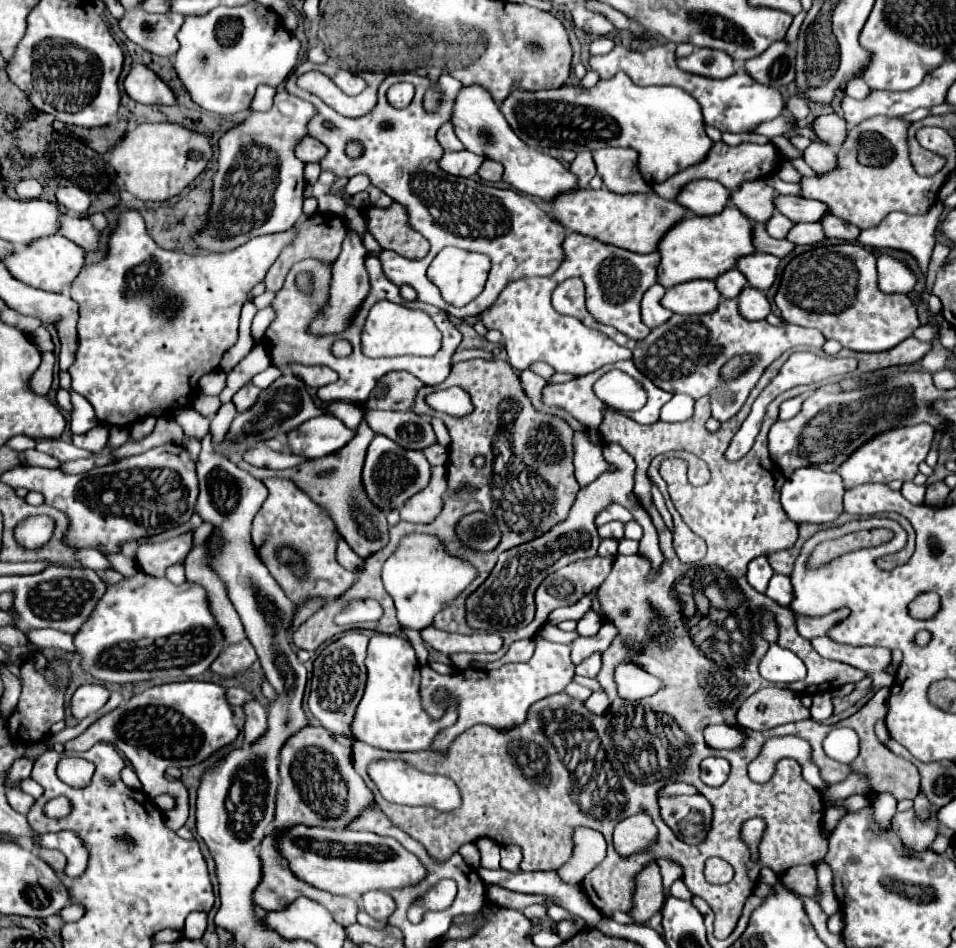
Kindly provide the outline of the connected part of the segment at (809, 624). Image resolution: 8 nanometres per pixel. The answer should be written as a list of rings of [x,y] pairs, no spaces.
[[[846,607],[840,608],[830,613],[830,615],[824,615],[824,617],[802,617],[802,615],[796,615],[796,627],[798,627],[798,633],[806,639],[814,639],[814,637],[822,637],[822,635],[828,635],[828,631],[838,625],[840,621],[844,621],[850,614],[850,610]]]

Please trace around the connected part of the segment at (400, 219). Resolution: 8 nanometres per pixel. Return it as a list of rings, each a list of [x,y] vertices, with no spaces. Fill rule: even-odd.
[[[398,203],[388,209],[368,207],[364,213],[368,229],[380,247],[392,249],[408,259],[422,259],[429,252],[429,242],[408,225],[406,211]]]

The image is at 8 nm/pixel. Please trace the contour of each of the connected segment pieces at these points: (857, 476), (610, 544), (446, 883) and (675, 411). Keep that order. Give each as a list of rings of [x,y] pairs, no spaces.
[[[930,425],[904,427],[902,431],[886,431],[886,435],[878,435],[878,439],[872,439],[870,443],[866,443],[866,447],[860,447],[854,455],[850,455],[850,459],[838,469],[838,473],[842,475],[846,489],[862,483],[890,483],[894,479],[912,481],[918,473],[918,465],[926,459],[932,441],[934,429]]]
[[[602,539],[600,543],[600,549],[598,549],[598,555],[600,557],[614,557],[616,555],[616,549],[618,549],[618,543],[616,539]]]
[[[442,879],[442,883],[438,883],[436,889],[428,891],[426,905],[428,909],[434,909],[434,911],[448,909],[450,903],[454,901],[454,895],[456,895],[456,883],[450,879]]]
[[[676,394],[660,411],[660,420],[682,422],[693,415],[695,401],[688,395]]]

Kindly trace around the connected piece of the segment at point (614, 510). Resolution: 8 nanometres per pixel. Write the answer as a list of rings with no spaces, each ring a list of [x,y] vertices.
[[[610,505],[606,511],[602,511],[596,519],[596,525],[604,525],[608,521],[622,521],[622,523],[628,523],[628,521],[634,521],[634,515],[624,509],[622,505]]]

